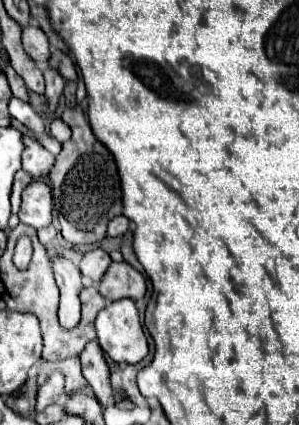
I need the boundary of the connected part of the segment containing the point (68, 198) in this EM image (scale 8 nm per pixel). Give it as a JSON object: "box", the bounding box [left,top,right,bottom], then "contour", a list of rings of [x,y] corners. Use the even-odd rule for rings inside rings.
{"box":[49,108,121,246],"contour":[[[67,108],[61,118],[71,128],[71,138],[63,144],[63,150],[49,172],[61,234],[73,246],[95,244],[105,238],[105,224],[121,214],[117,166],[107,148],[93,136],[89,122],[79,108]]]}

